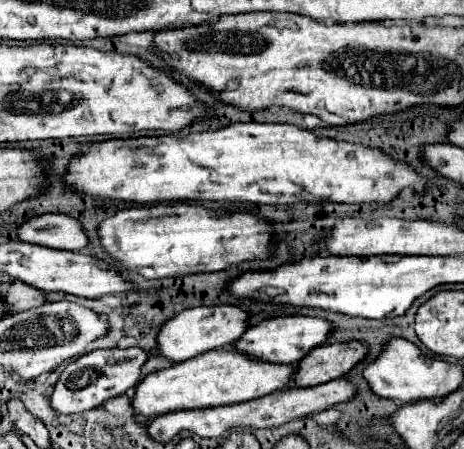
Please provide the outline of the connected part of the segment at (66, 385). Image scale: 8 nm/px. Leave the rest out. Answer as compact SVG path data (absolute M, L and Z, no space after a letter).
M130 347L130 349L96 349L90 351L76 361L72 361L60 379L54 385L54 391L50 395L50 405L54 413L60 415L70 415L70 413L82 413L86 409L96 409L104 401L126 393L126 389L134 387L138 383L140 375L140 365L146 361L146 351L140 347Z

